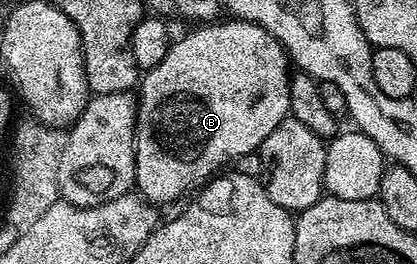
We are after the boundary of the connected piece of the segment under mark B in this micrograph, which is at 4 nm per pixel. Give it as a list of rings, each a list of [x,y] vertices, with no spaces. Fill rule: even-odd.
[[[216,20],[210,24],[200,25],[198,28],[191,28],[184,38],[176,37],[171,43],[169,52],[165,52],[165,60],[157,64],[157,68],[146,71],[142,75],[137,87],[137,109],[135,111],[135,185],[138,191],[147,202],[160,204],[159,202],[175,202],[182,194],[190,195],[198,191],[216,172],[222,171],[237,156],[254,154],[258,151],[259,145],[281,124],[289,114],[289,88],[291,87],[291,74],[287,51],[283,45],[275,39],[265,28],[261,28],[252,22],[241,22],[238,20],[227,20],[223,22]]]

